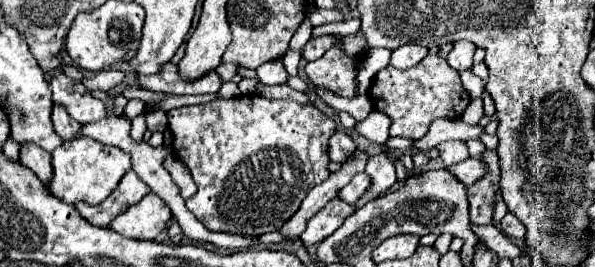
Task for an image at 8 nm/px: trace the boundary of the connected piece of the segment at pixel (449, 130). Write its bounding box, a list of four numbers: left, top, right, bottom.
[413,118,485,152]

